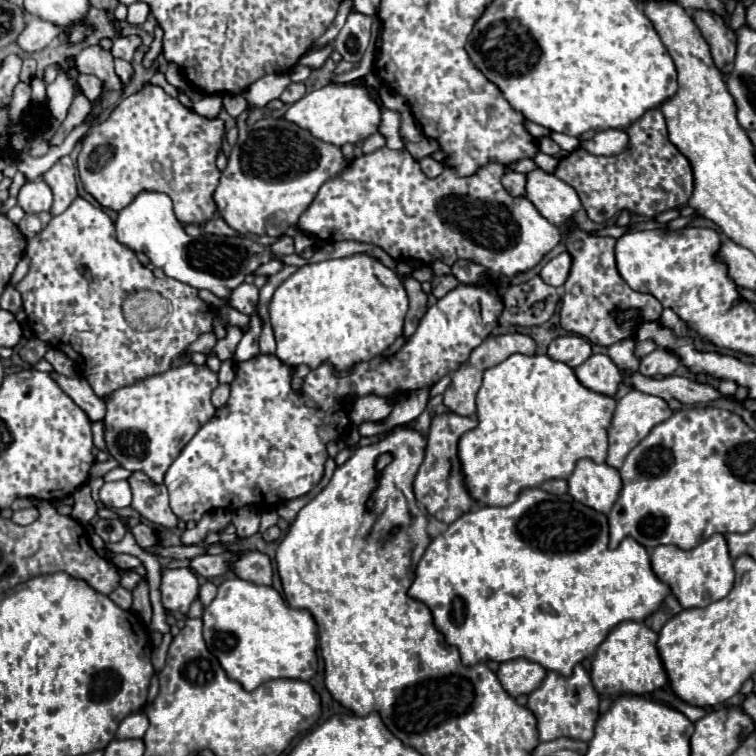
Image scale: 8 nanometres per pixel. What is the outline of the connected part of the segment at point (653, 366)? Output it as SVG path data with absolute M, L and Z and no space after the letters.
M654 349L650 355L640 359L640 373L654 377L654 375L672 375L680 365L678 357L666 349Z

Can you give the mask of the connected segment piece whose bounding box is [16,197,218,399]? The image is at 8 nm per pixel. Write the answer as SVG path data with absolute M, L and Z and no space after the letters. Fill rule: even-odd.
M80 197L78 201L74 201L74 205L70 205L70 209L66 209L66 213L52 217L48 227L44 227L40 233L28 239L26 253L30 257L30 269L26 277L16 285L16 289L22 295L24 311L28 315L28 325L32 327L38 339L66 353L72 361L78 363L78 367L82 367L82 377L86 377L86 381L100 399L108 399L108 395L120 387L134 385L136 381L142 381L146 377L160 375L172 369L176 361L190 363L192 357L188 357L186 349L200 335L210 333L214 329L218 311L200 299L198 289L182 281L176 281L172 277L156 279L154 273L136 259L132 249L116 241L112 219L100 207L94 207L92 203ZM142 289L158 291L164 299L170 301L170 311L166 315L164 325L150 331L132 329L122 313L124 299L130 293Z

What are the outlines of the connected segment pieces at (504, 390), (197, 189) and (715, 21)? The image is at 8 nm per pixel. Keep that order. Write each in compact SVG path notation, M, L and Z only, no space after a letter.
M516 353L484 373L482 387L476 395L476 407L478 427L464 433L458 443L464 483L476 503L506 507L514 503L518 493L526 487L540 487L548 479L568 479L578 459L588 457L594 463L604 463L608 451L608 425L616 401L580 385L568 365L552 361L548 355L528 357Z
M146 85L140 93L126 95L114 107L110 117L102 123L94 123L82 141L82 151L78 155L78 171L84 189L106 209L122 211L130 205L142 191L166 193L174 201L174 215L180 223L202 225L212 219L216 205L212 193L218 185L220 171L216 167L216 155L220 151L224 137L222 119L206 119L186 109L178 99L172 99L164 89Z
M694 11L692 19L708 41L716 67L722 69L726 63L732 63L736 57L736 33L726 25L726 21L712 11Z

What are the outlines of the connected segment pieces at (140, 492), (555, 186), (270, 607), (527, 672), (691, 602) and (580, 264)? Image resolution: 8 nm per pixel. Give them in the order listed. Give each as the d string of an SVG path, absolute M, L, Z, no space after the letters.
M134 471L128 479L132 495L136 497L136 505L132 503L132 507L148 521L174 529L178 527L178 519L172 513L170 505L168 505L168 493L166 493L166 485L158 485L154 481L150 481L142 471Z
M534 169L526 173L526 197L550 223L562 227L582 207L576 191L554 173Z
M226 579L218 587L216 599L204 611L204 641L214 657L218 657L222 669L232 681L238 681L246 691L254 691L262 683L272 679L300 679L310 681L316 675L316 623L308 611L292 609L284 603L274 587L256 585L244 579Z
M514 659L514 661L506 661L500 663L498 669L498 681L502 683L502 687L512 695L528 695L534 689L538 689L538 685L544 681L546 677L546 669L540 667L538 663L526 661L526 659Z
M716 533L692 551L682 551L674 545L658 545L652 555L652 569L658 575L660 581L666 581L680 601L684 609L698 609L698 607L708 607L714 601L720 601L726 597L732 589L734 583L734 567L732 559L728 555L728 545L724 535Z
M568 225L568 231L564 235L564 245L572 257L572 267L564 283L564 297L562 297L562 307L560 307L560 325L566 331L582 335L596 345L610 347L612 343L620 339L632 337L630 325L618 325L614 317L610 317L612 309L638 307L642 309L642 317L646 317L648 321L654 321L660 317L664 309L662 303L654 295L630 289L630 285L620 277L616 269L616 259L614 259L616 239L592 235L588 231L578 231L576 227Z

